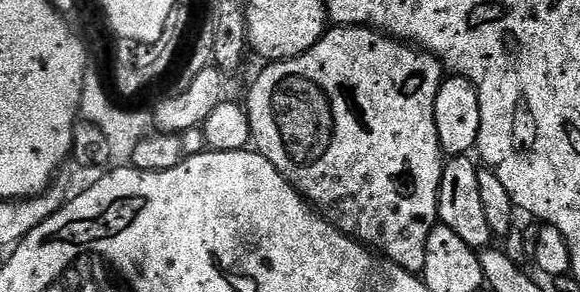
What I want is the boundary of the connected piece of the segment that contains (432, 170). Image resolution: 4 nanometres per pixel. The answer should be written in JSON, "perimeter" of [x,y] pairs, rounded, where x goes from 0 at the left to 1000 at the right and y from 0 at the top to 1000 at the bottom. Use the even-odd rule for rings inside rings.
{"perimeter":[[[605,89],[576,99],[571,99],[562,127],[547,144],[529,185],[498,205],[479,205],[460,223],[452,240],[445,274],[429,298],[431,363],[428,360],[428,387],[436,497],[441,503],[443,524],[459,538],[512,644],[514,661],[536,705],[553,723],[581,788],[609,815],[610,825],[622,829],[626,842],[650,863],[657,880],[671,884],[684,911],[695,911],[697,921],[707,925],[712,938],[726,942],[734,918],[741,801],[759,760],[755,750],[755,675],[760,664],[764,675],[766,664],[766,637],[762,651],[766,517],[755,462],[755,414],[752,411],[755,322],[766,291],[766,264],[762,267],[764,202],[753,185],[716,164],[684,127],[667,123],[645,96]]]}

